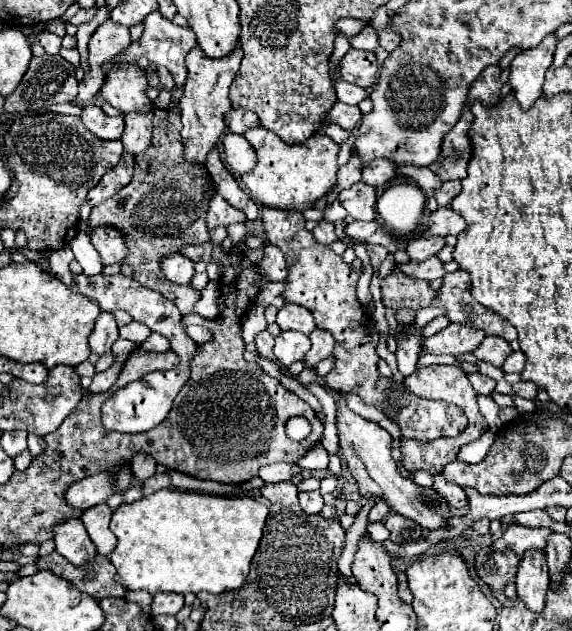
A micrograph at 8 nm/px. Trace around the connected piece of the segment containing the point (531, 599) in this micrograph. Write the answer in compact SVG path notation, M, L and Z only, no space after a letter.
M526 551L518 567L516 591L520 601L524 601L532 613L544 611L548 583L550 583L550 577L548 577L548 565L546 565L544 553Z

